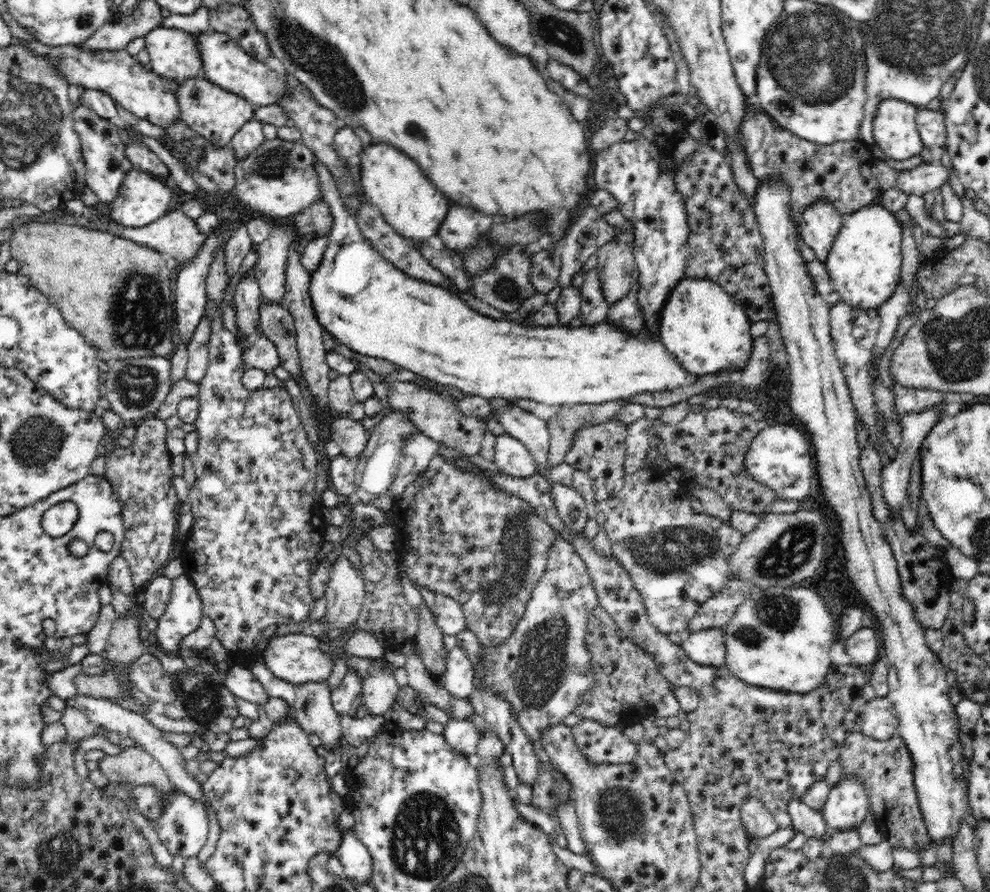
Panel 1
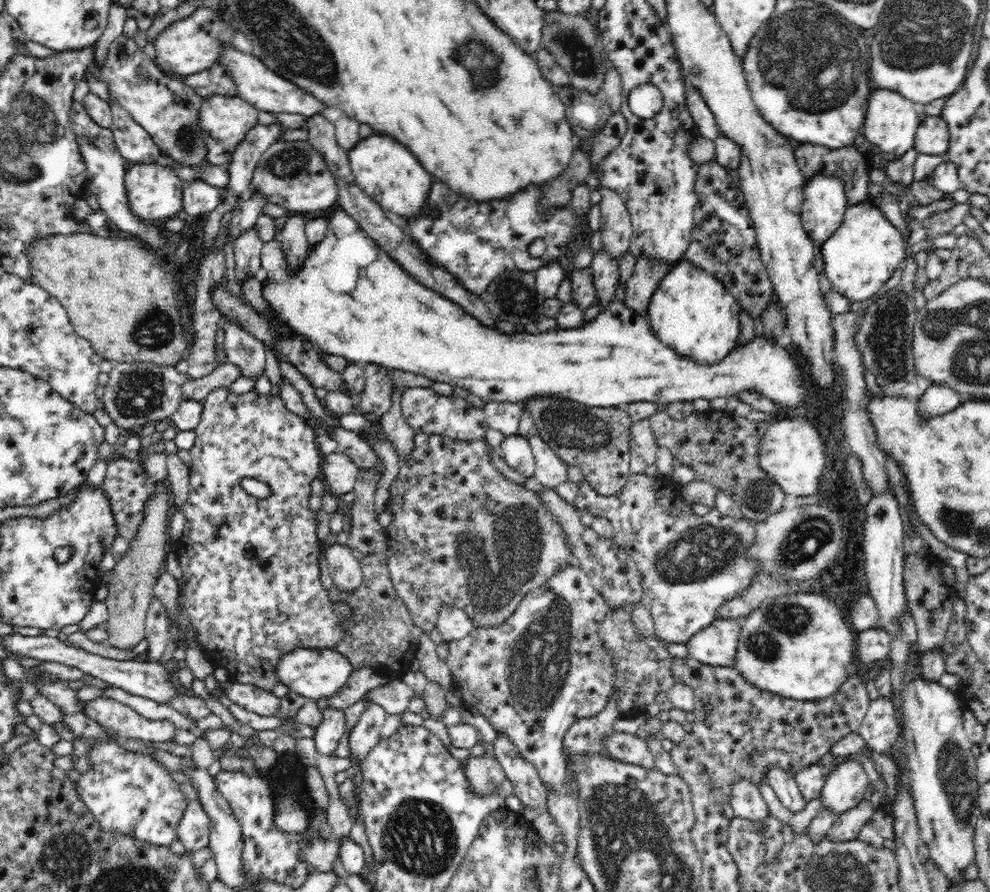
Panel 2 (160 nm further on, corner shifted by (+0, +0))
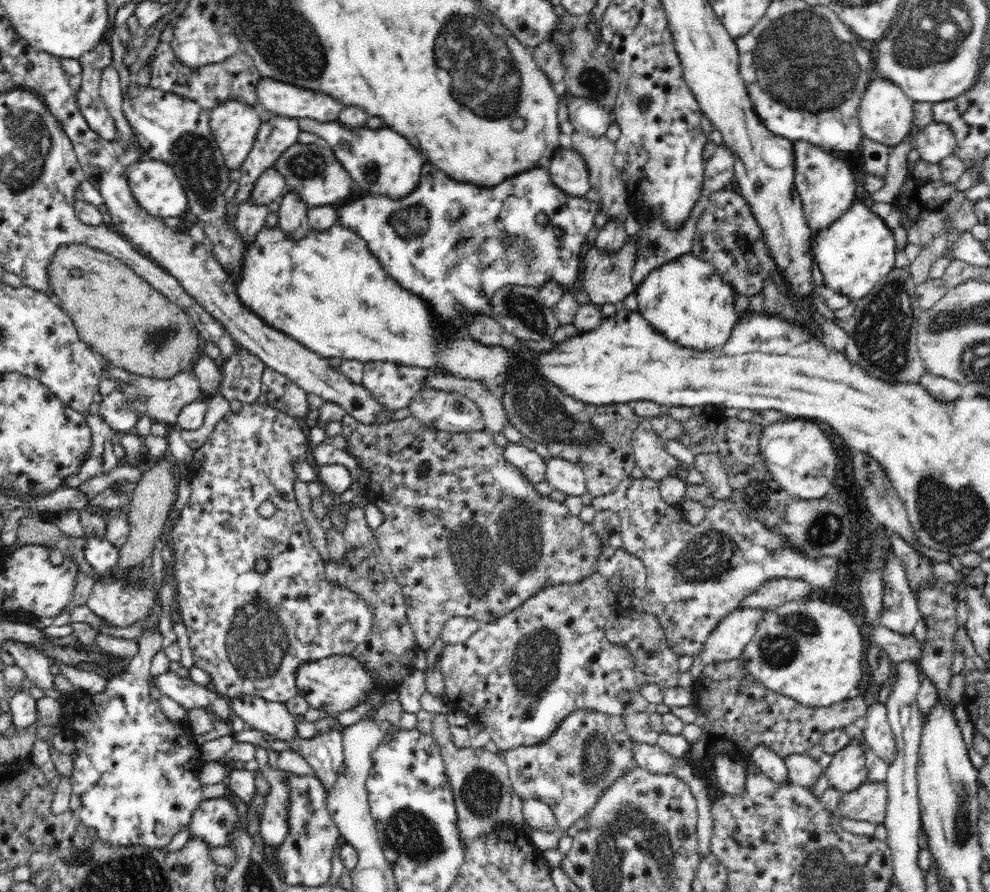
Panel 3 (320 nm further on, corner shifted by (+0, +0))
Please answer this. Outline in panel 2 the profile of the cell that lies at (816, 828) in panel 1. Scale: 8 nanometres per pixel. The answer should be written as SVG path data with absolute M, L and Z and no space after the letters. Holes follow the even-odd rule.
M779 766L766 768L766 782L773 788L780 802L794 812L800 812L807 803L800 792L795 777Z

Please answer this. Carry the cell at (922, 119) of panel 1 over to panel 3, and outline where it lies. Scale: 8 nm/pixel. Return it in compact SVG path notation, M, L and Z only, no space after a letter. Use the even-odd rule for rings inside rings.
M932 122L918 132L915 137L915 147L920 159L939 164L956 152L956 135L948 125Z

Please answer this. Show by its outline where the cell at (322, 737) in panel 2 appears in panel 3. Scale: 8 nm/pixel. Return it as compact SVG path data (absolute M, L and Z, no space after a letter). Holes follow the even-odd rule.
M245 728L242 732L233 734L232 737L238 742L250 742L257 747L264 747L266 750L272 749L276 752L294 750L297 753L300 753L308 761L310 767L314 769L314 776L320 780L322 785L324 785L326 792L333 788L340 776L338 768L343 766L344 760L343 738L340 731L330 731L309 739L296 737L289 741L278 741L266 739L262 731Z

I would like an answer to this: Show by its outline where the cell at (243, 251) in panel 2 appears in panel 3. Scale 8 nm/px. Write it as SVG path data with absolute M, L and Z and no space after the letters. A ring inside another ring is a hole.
M250 192L248 198L237 206L235 213L234 227L246 244L266 225L266 217L270 210L266 204L251 202Z

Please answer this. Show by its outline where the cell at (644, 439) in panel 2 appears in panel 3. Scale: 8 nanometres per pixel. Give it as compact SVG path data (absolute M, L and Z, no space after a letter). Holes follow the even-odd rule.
M642 419L640 426L636 427L636 430L634 430L632 435L633 455L635 456L638 468L642 470L644 476L651 478L652 480L661 481L666 477L678 477L681 472L690 471L690 465L678 461L676 457L664 449L664 445L664 440L655 433L651 422L648 419Z

